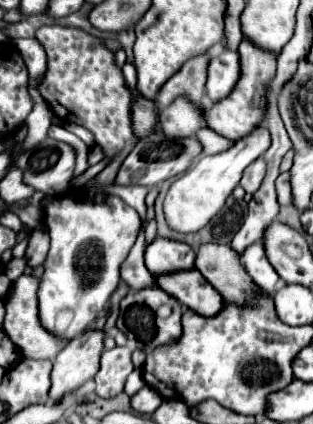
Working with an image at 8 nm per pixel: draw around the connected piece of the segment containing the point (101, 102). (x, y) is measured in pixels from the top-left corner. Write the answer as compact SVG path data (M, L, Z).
M52 24L40 27L35 36L48 54L48 72L40 86L42 96L52 108L56 108L58 102L64 110L74 114L76 124L96 136L96 144L104 148L106 158L114 158L112 164L98 174L98 180L104 184L114 182L120 162L138 142L130 120L132 94L124 84L122 70L114 64L114 54L98 38L77 28Z

